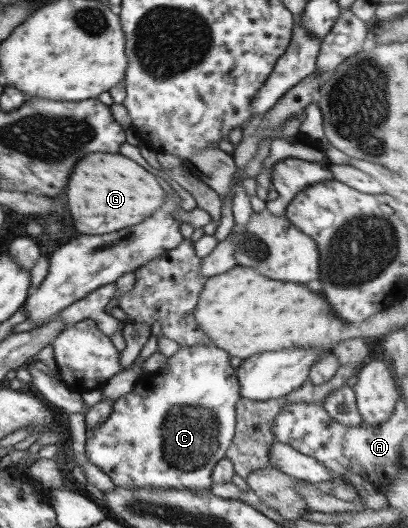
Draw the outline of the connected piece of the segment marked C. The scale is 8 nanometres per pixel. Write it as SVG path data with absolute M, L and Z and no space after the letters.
M194 345L192 347L179 347L174 355L166 358L166 369L162 373L143 373L142 377L135 382L134 386L124 395L120 396L112 404L112 411L108 418L100 425L85 431L86 440L84 454L94 466L97 466L110 481L120 488L154 489L160 491L192 491L210 489L212 480L212 467L225 456L225 450L230 446L233 439L236 418L236 404L240 400L238 380L236 372L230 366L230 356L214 345Z

